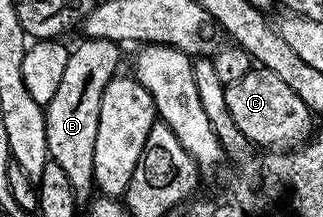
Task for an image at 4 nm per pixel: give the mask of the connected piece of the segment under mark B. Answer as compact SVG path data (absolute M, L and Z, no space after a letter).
M80 39L80 44L69 51L69 62L65 62L65 75L57 94L45 106L45 134L47 155L50 163L61 166L69 177L76 197L90 197L95 188L93 174L93 146L97 146L97 122L101 118L101 94L105 86L115 79L119 68L120 45L113 40Z

